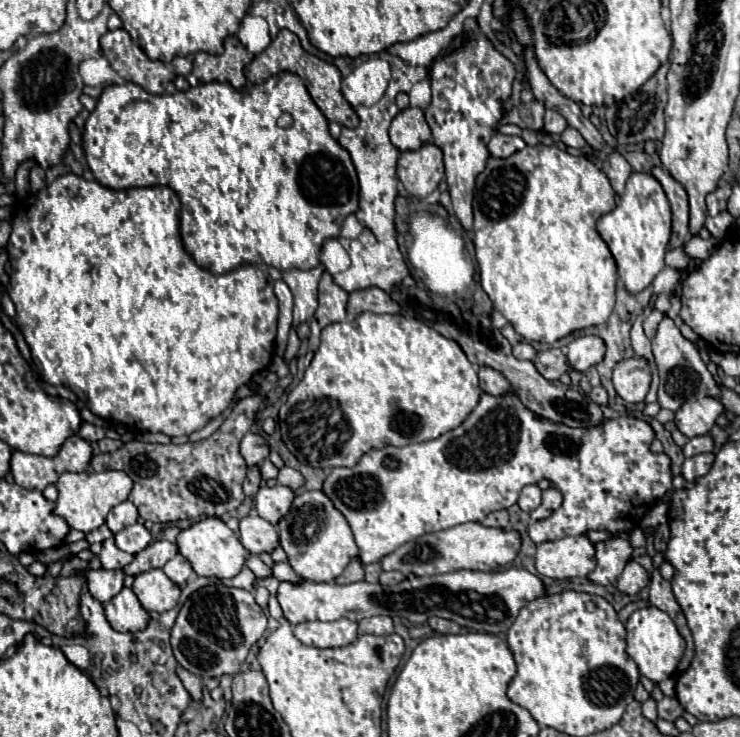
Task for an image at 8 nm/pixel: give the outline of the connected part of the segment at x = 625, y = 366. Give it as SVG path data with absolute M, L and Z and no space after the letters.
M640 358L622 360L616 364L612 380L618 396L624 402L630 402L630 404L644 402L646 392L650 388L650 368Z

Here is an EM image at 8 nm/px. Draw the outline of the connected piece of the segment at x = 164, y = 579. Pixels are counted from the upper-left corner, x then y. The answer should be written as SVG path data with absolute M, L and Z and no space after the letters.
M148 570L134 576L132 590L148 612L166 612L176 606L180 596L180 588L162 570Z

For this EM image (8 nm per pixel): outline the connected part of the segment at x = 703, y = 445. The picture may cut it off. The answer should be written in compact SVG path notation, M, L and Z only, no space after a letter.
M708 434L706 436L696 436L684 446L684 456L692 458L696 454L704 454L704 452L712 452L712 450L714 450L714 442Z

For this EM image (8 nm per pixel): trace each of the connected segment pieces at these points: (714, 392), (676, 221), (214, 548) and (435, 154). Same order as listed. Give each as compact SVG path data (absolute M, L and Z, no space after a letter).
M664 318L660 322L658 334L652 340L652 350L654 350L656 366L658 366L658 372L660 372L658 404L662 408L668 408L668 410L676 412L684 404L686 398L710 396L710 398L718 398L720 400L720 386L712 378L712 374L708 372L706 364L702 362L702 358L698 354L698 348L680 334L680 330L674 326L674 322L670 318Z
M654 166L652 176L662 184L672 206L672 248L682 246L688 238L688 194L680 182L676 182L668 170Z
M202 518L194 522L190 528L180 530L176 538L178 552L190 562L192 570L198 576L216 576L216 578L232 578L236 576L246 560L246 550L240 544L238 536L220 520L220 518Z
M426 144L416 152L402 152L398 158L398 180L412 198L426 198L444 178L442 150Z

